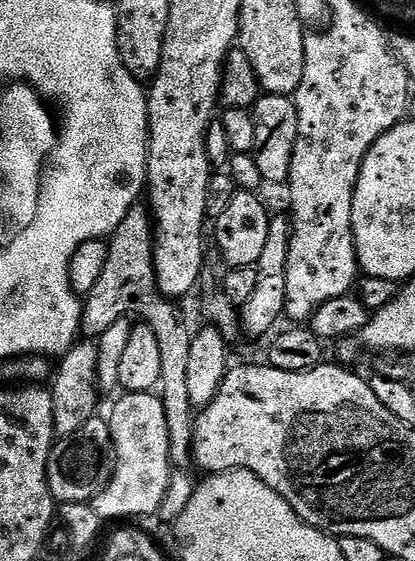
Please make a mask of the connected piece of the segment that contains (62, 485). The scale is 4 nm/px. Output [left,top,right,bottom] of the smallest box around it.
[49,417,113,503]

